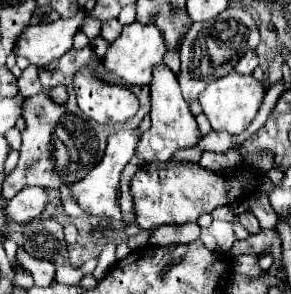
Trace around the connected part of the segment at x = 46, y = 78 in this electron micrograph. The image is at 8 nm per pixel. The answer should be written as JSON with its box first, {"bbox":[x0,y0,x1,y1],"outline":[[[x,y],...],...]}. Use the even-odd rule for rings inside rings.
{"bbox":[39,47,97,103],"outline":[[[89,47],[83,51],[69,49],[59,61],[53,61],[51,65],[39,69],[39,79],[41,79],[43,89],[53,89],[57,85],[63,85],[69,93],[67,103],[77,103],[75,93],[73,93],[73,73],[79,71],[81,65],[87,65],[91,61],[97,61],[97,57],[93,55]]]}

